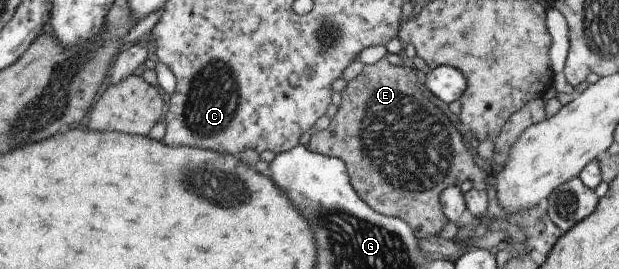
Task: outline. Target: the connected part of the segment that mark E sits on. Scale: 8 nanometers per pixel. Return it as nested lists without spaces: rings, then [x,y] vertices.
[[[386,57],[381,58],[374,64],[366,65],[355,78],[348,81],[346,88],[341,93],[342,100],[338,105],[338,112],[330,119],[330,124],[327,129],[314,130],[313,135],[310,137],[307,149],[315,152],[316,154],[323,154],[324,156],[331,156],[339,158],[345,163],[348,169],[350,182],[353,189],[377,212],[384,216],[393,216],[394,218],[402,219],[409,224],[414,234],[421,238],[427,239],[433,236],[437,236],[441,229],[448,223],[448,217],[442,211],[440,204],[440,193],[450,185],[460,186],[466,179],[472,179],[474,187],[484,187],[485,179],[488,177],[488,183],[492,182],[493,171],[488,169],[479,168],[476,165],[475,159],[471,155],[471,150],[468,147],[468,141],[462,137],[462,131],[456,129],[453,123],[447,118],[447,115],[437,107],[437,105],[431,102],[431,99],[427,98],[427,95],[423,93],[423,84],[419,84],[417,78],[416,68],[408,66],[399,66],[391,64]]]

